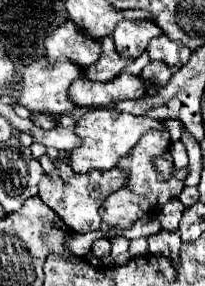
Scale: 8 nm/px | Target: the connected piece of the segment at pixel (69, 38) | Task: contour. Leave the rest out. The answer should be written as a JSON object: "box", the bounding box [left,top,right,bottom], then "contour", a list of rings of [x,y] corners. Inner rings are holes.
{"box":[46,22,100,68],"contour":[[[72,22],[62,24],[56,32],[52,32],[46,40],[46,58],[48,62],[56,62],[58,58],[68,58],[80,68],[88,68],[90,64],[96,64],[100,58],[100,46],[96,46],[96,40],[84,38]]]}

